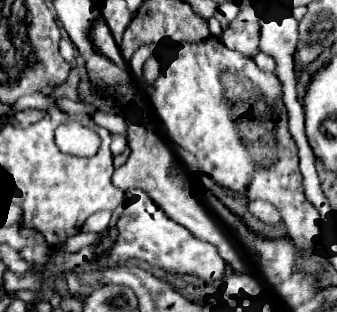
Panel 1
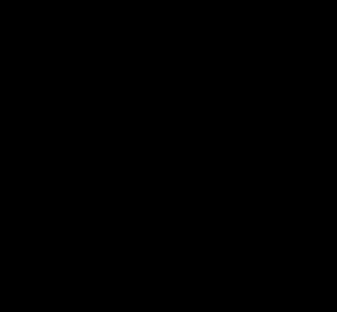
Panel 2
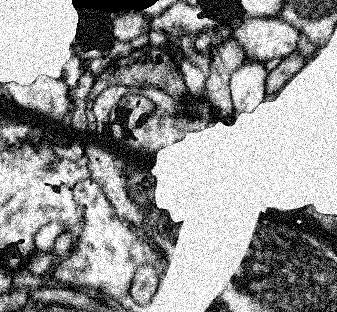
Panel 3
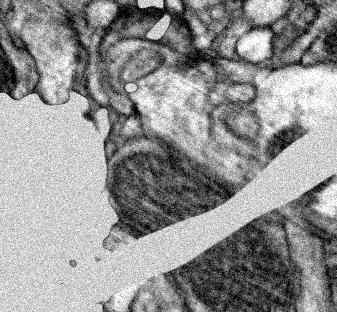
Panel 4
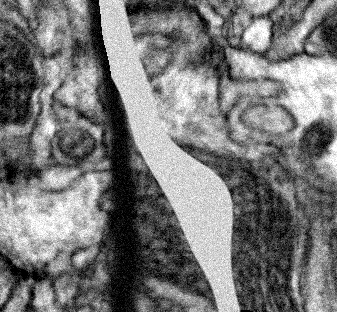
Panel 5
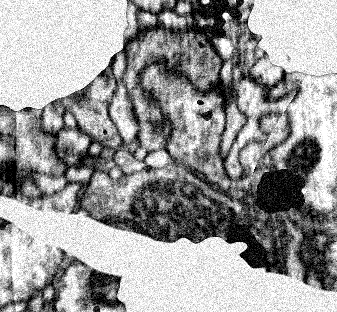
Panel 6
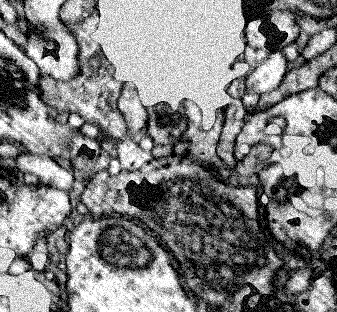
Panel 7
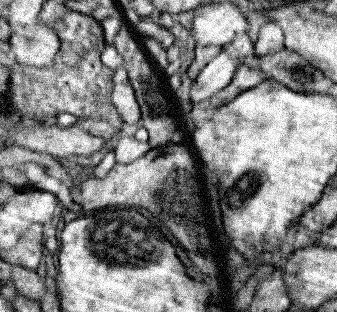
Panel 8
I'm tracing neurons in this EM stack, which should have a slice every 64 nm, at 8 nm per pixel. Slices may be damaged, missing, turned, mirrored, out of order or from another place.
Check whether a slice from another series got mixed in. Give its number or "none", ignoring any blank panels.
none

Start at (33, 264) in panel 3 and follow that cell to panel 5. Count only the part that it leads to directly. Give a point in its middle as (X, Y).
(85, 258)

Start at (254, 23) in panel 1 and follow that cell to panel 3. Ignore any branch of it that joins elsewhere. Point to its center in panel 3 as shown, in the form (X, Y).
(219, 90)

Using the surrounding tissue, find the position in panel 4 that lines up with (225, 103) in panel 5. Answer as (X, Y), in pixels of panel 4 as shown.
(209, 102)

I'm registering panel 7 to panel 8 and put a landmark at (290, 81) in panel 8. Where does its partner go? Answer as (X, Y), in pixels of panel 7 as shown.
(335, 91)

